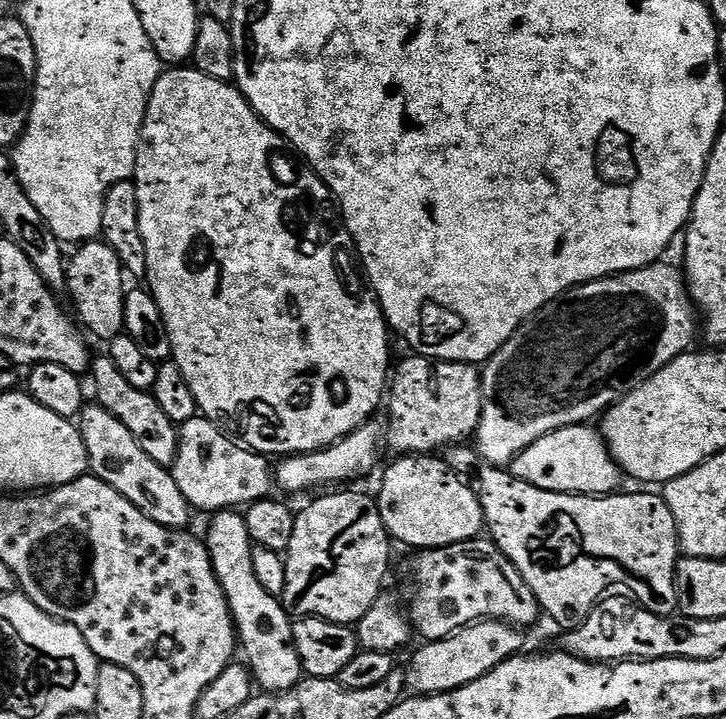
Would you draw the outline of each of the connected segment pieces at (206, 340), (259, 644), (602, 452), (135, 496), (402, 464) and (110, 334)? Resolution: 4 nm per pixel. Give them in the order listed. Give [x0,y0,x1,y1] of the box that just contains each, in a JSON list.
[[134,66,390,458],[206,510,305,694],[510,423,622,496],[78,403,190,530],[375,454,485,550],[66,242,126,342]]

